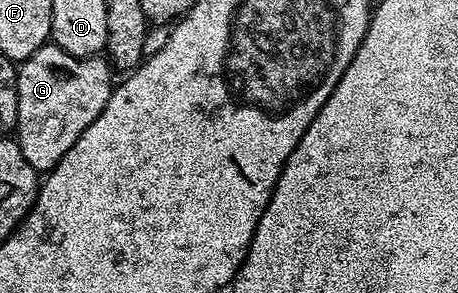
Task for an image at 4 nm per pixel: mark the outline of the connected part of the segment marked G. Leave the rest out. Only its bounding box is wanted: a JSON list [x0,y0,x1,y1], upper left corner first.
[16,45,112,173]

